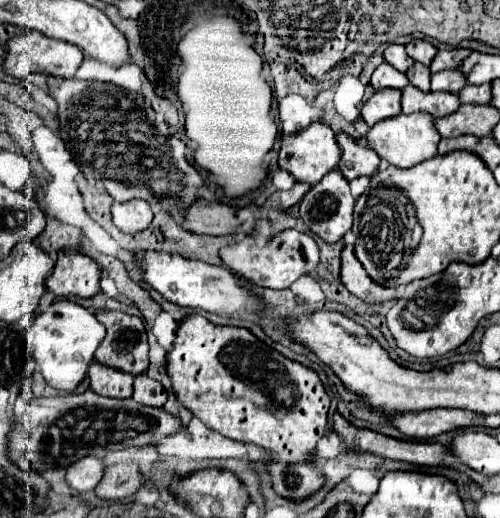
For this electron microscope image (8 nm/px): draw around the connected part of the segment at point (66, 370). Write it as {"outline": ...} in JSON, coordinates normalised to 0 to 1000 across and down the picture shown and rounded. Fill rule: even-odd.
{"outline":[[[112,577],[88,604],[68,616],[64,631],[48,637],[52,662],[92,739],[120,755],[148,755],[176,724],[176,705],[188,697],[188,678],[204,662],[212,635],[192,612],[132,577]]]}

